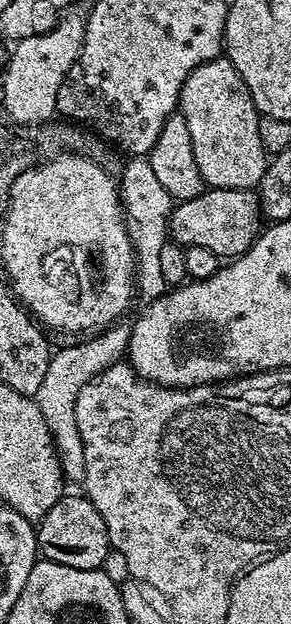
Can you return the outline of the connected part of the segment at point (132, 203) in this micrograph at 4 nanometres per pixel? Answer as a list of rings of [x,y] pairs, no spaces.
[[[134,157],[129,162],[122,168],[122,212],[137,259],[137,294],[149,301],[158,299],[168,290],[164,277],[160,277],[160,249],[164,249],[168,241],[172,200],[164,185],[160,185],[149,158]]]

